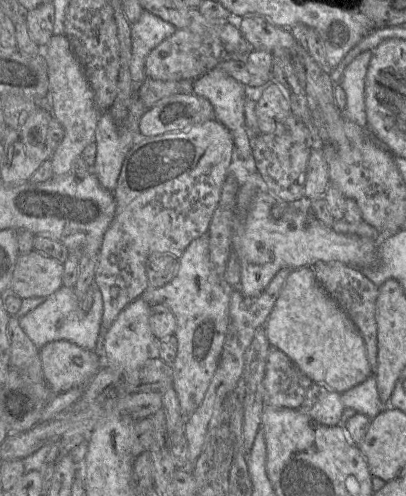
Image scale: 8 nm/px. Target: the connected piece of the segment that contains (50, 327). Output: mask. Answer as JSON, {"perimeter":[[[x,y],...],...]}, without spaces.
{"perimeter":[[[63,285],[45,302],[22,316],[19,325],[39,350],[45,344],[58,340],[69,341],[89,351],[95,350],[103,317],[103,297],[99,287],[94,289],[93,304],[87,312],[81,308],[81,300],[77,299],[74,289]]]}

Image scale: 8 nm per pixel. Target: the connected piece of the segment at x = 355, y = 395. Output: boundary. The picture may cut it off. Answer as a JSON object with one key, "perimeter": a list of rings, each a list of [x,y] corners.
{"perimeter":[[[374,375],[341,393],[341,401],[345,408],[354,409],[358,413],[365,414],[370,419],[377,416],[385,407],[380,400]]]}

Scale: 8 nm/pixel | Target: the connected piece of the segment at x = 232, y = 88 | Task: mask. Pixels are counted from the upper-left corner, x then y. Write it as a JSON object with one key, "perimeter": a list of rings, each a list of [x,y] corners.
{"perimeter":[[[216,67],[193,81],[192,92],[209,100],[215,120],[231,133],[236,156],[252,156],[252,140],[245,128],[246,87]]]}

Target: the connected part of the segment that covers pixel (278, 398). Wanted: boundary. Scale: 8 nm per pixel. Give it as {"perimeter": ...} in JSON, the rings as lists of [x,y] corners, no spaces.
{"perimeter":[[[270,348],[263,377],[266,406],[300,409],[313,383],[287,355]]]}

